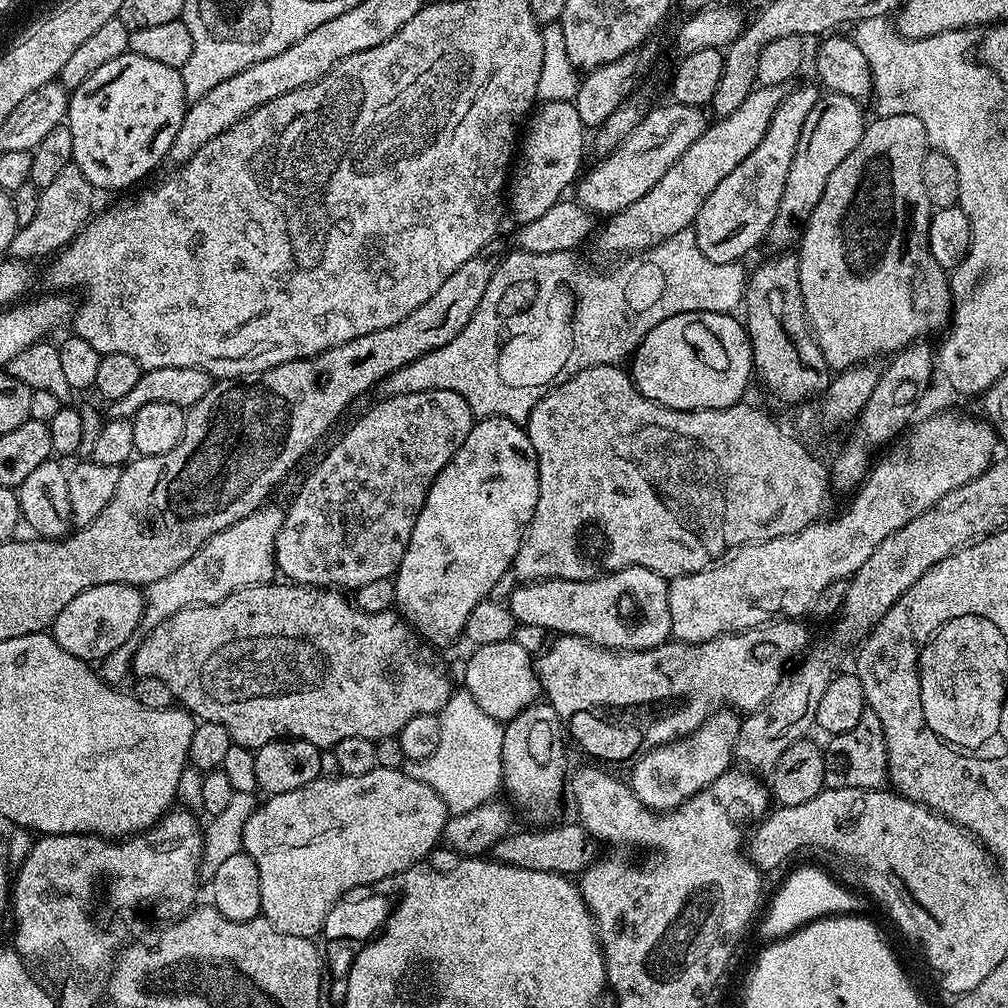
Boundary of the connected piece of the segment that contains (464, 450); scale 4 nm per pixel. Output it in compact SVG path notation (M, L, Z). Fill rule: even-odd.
M485 416L473 423L458 454L430 486L422 514L418 514L414 534L410 534L406 554L394 579L399 615L433 648L443 650L456 639L461 639L470 610L489 599L493 595L492 587L504 575L509 575L524 532L538 506L539 477L536 451L527 431L517 421L507 420L505 416Z

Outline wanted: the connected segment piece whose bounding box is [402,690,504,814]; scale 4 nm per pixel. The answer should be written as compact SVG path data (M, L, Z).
M466 690L453 691L452 697L440 713L442 738L438 750L430 758L405 760L403 771L418 782L426 782L438 798L448 807L449 813L469 812L488 803L501 791L504 783L502 774L502 738L504 730L501 721L490 718L486 710L474 702Z

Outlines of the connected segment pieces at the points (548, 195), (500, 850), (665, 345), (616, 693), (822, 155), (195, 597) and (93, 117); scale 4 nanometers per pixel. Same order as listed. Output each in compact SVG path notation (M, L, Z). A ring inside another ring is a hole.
M573 101L543 102L531 113L518 140L514 167L506 185L506 208L517 225L542 218L550 206L577 183L584 164L584 136L586 129ZM532 120L532 121L531 121ZM528 128L528 129L527 129ZM581 167L581 168L580 168Z
M573 822L573 824L560 824L557 828L548 827L552 826L537 827L540 828L537 832L519 832L519 830L510 832L492 847L491 859L500 864L513 864L522 870L559 872L569 878L584 873L597 859L597 845L583 824Z
M683 312L658 322L630 357L630 375L637 390L662 406L683 412L741 403L754 365L747 327L736 318L731 312Z
M564 634L557 635L551 641L551 648L560 648L560 656L552 656L552 660L548 660L548 651L544 650L539 653L538 659L535 661L534 667L537 676L540 677L540 687L543 695L546 697L547 703L551 704L553 710L557 712L560 719L567 722L574 716L588 714L591 708L616 708L612 710L623 710L626 708L659 708L661 704L668 704L672 701L672 688L668 688L668 684L664 684L664 680L668 680L668 676L664 676L664 672L660 672L660 668L664 668L664 660L660 660L660 647L647 648L641 652L617 652L611 648L600 648L596 644L592 644L589 640L580 639L580 648L584 648L584 656L564 656L564 648L572 648L572 636L568 635L568 644L564 644Z
M828 92L821 95L814 110L810 110L806 123L802 125L802 134L798 134L798 150L794 150L794 158L790 162L790 174L786 177L786 190L782 190L782 202L778 202L778 214L766 237L767 243L769 245L772 243L776 250L791 249L788 247L791 244L793 247L799 241L801 231L807 224L810 214L814 214L814 206L818 206L822 198L822 190L826 190L826 182L830 182L830 174L834 174L842 158L846 158L846 154L850 154L850 150L854 150L854 146L862 142L866 119L864 120L864 112L860 108L863 108L861 101L850 98L846 94Z
M261 506L246 518L234 522L226 530L214 534L190 558L190 562L182 562L178 570L166 574L166 578L158 578L151 584L151 592L147 597L143 623L151 626L159 624L170 613L180 612L183 608L192 608L196 604L217 604L243 588L252 584L263 584L277 575L276 539L278 530L282 530L285 509Z
M123 52L118 58L113 58L110 62L106 62L106 66L94 70L94 74L90 74L90 78L86 78L86 82L82 82L82 86L71 89L68 97L68 114L66 123L70 126L70 135L74 138L74 154L72 155L72 163L78 166L78 170L82 170L82 174L86 174L86 178L92 183L92 187L97 190L103 188L128 188L131 184L136 184L143 178L147 172L152 172L167 157L170 146L174 142L174 134L178 134L178 126L182 126L182 118L186 101L184 99L184 87L182 86L182 78L179 71L170 66L162 66L162 62L153 62L151 58L142 58L142 54L134 54L133 52Z

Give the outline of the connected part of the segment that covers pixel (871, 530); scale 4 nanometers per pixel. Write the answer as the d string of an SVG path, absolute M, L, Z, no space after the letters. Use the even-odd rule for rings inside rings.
M940 412L922 421L916 432L907 433L909 436L905 444L897 443L891 449L893 452L869 471L868 479L851 497L852 505L837 520L821 518L793 536L745 544L711 568L689 576L675 577L668 586L672 636L685 644L700 644L703 640L744 632L748 628L762 628L781 618L800 618L803 612L811 613L818 594L822 594L830 582L851 578L860 569L862 562L866 562L866 558L870 558L870 554L874 554L874 550L878 550L878 546L882 546L890 534L902 530L906 522L930 510L930 506L934 506L938 498L950 494L950 490L966 486L966 482L978 478L992 467L998 449L996 429L987 419L979 419L971 420L968 416L951 416L948 412Z

